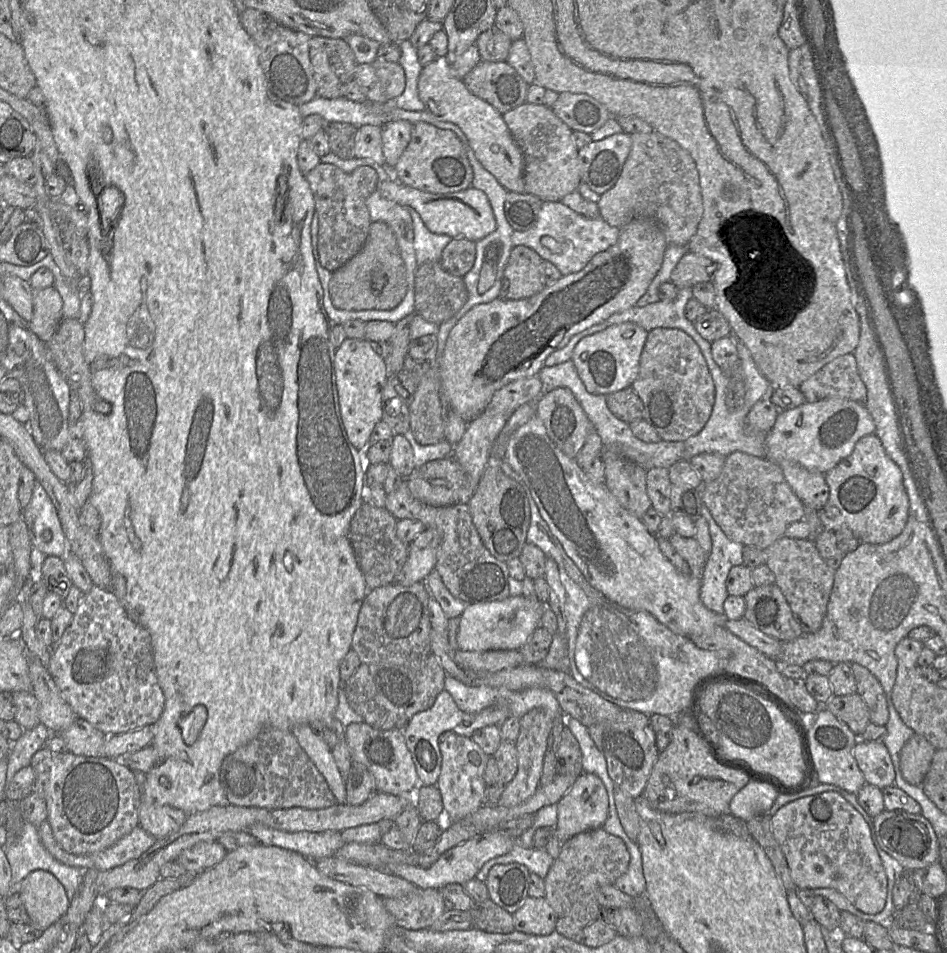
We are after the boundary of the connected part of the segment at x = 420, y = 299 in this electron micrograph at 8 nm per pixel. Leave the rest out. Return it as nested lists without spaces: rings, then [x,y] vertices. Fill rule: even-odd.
[[[439,261],[419,264],[414,274],[414,308],[427,321],[441,324],[455,315],[467,300],[462,277],[445,271]]]

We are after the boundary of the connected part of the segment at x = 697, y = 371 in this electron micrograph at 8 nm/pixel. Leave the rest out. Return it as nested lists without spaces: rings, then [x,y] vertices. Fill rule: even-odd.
[[[677,328],[649,331],[638,376],[631,387],[643,402],[642,419],[665,441],[685,441],[699,433],[711,415],[715,400],[714,382],[699,346]]]

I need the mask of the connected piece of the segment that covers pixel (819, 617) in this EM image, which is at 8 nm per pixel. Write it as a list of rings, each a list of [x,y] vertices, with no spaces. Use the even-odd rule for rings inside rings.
[[[783,536],[765,550],[766,565],[775,575],[775,583],[787,599],[803,634],[817,632],[823,623],[833,588],[835,570],[821,557],[814,539]]]

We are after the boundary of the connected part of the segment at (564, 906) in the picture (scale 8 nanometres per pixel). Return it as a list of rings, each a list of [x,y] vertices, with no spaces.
[[[602,827],[584,831],[571,837],[561,846],[559,856],[554,860],[544,878],[545,896],[557,917],[569,917],[577,925],[584,928],[600,918],[601,906],[597,900],[597,892],[604,885],[614,885],[629,866],[630,853],[624,841],[617,836],[607,833]]]

